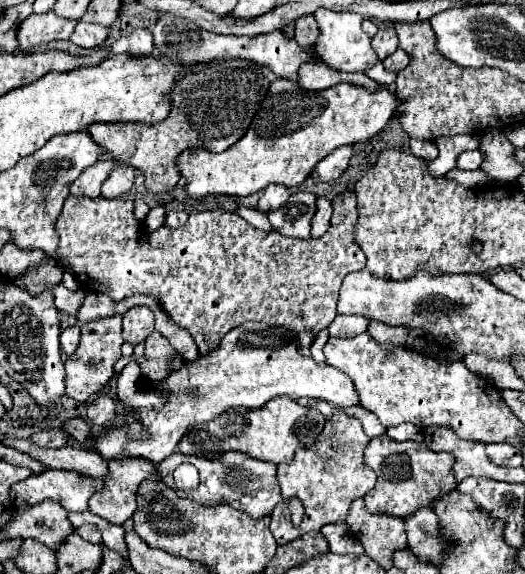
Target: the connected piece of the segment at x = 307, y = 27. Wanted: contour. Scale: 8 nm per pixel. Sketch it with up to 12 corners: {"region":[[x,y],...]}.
{"region":[[313,16],[297,20],[295,40],[305,40],[311,48],[317,38],[317,26]]}

